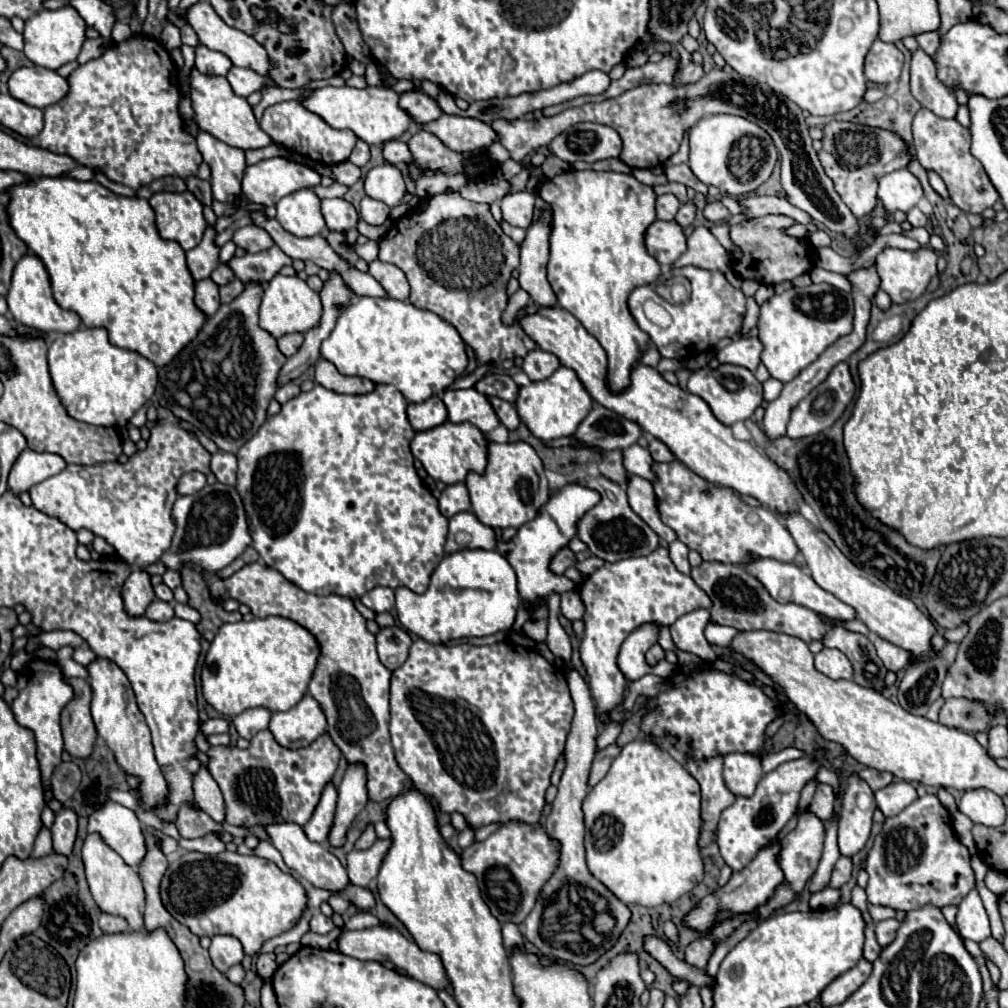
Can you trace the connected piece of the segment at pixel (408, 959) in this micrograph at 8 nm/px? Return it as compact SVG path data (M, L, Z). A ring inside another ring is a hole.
M382 924L378 926L372 926L372 928L364 928L364 930L344 930L340 936L338 936L338 944L334 948L336 952L340 954L346 954L350 958L356 958L356 960L376 960L376 962L392 962L396 964L398 968L406 970L406 974L422 984L428 984L432 988L446 988L448 984L448 978L444 974L444 966L440 962L440 956L432 954L432 952L424 952L416 946L416 942L410 942L406 940L398 930L394 928L386 928Z

